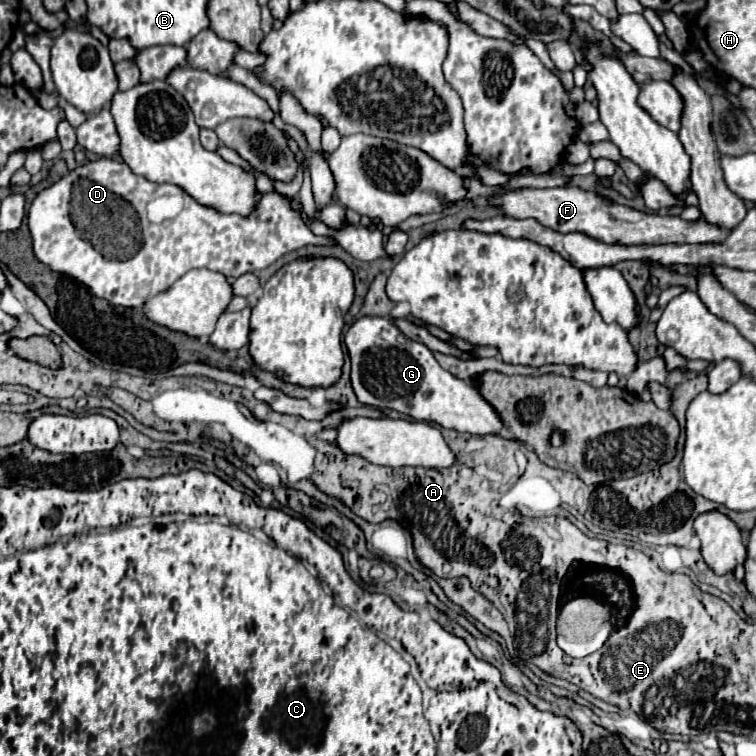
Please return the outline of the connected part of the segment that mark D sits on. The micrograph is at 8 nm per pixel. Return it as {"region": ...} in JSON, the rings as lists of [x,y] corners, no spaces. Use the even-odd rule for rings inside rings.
{"region":[[[109,157],[87,161],[41,191],[29,207],[29,229],[41,263],[85,283],[113,305],[137,309],[189,269],[207,267],[237,279],[305,245],[337,245],[333,237],[313,235],[289,207],[289,199],[279,193],[263,195],[255,215],[221,215],[199,205],[181,187],[159,187]],[[159,195],[161,209],[151,215],[149,203]]]}

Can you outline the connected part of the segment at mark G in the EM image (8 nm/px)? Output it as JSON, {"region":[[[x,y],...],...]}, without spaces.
{"region":[[[361,317],[345,333],[351,357],[351,383],[361,403],[377,409],[393,409],[417,421],[435,421],[441,427],[471,435],[501,435],[505,425],[495,409],[475,387],[453,377],[417,341],[409,341],[385,317]]]}

